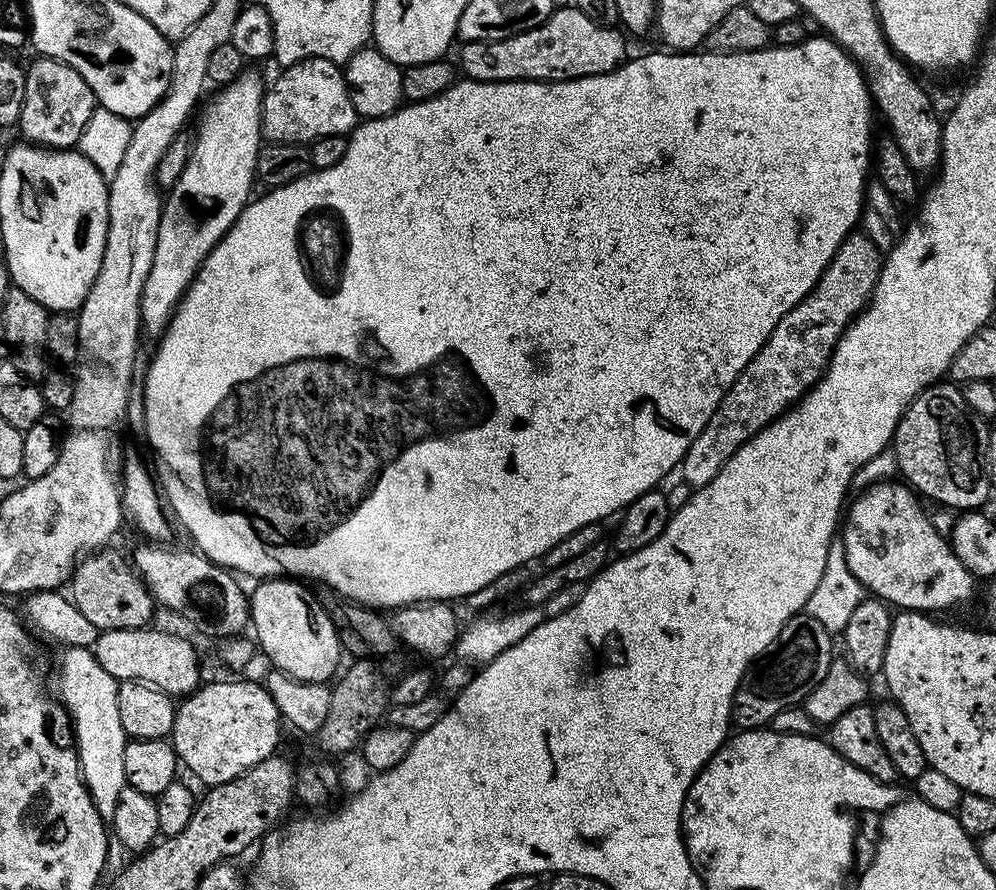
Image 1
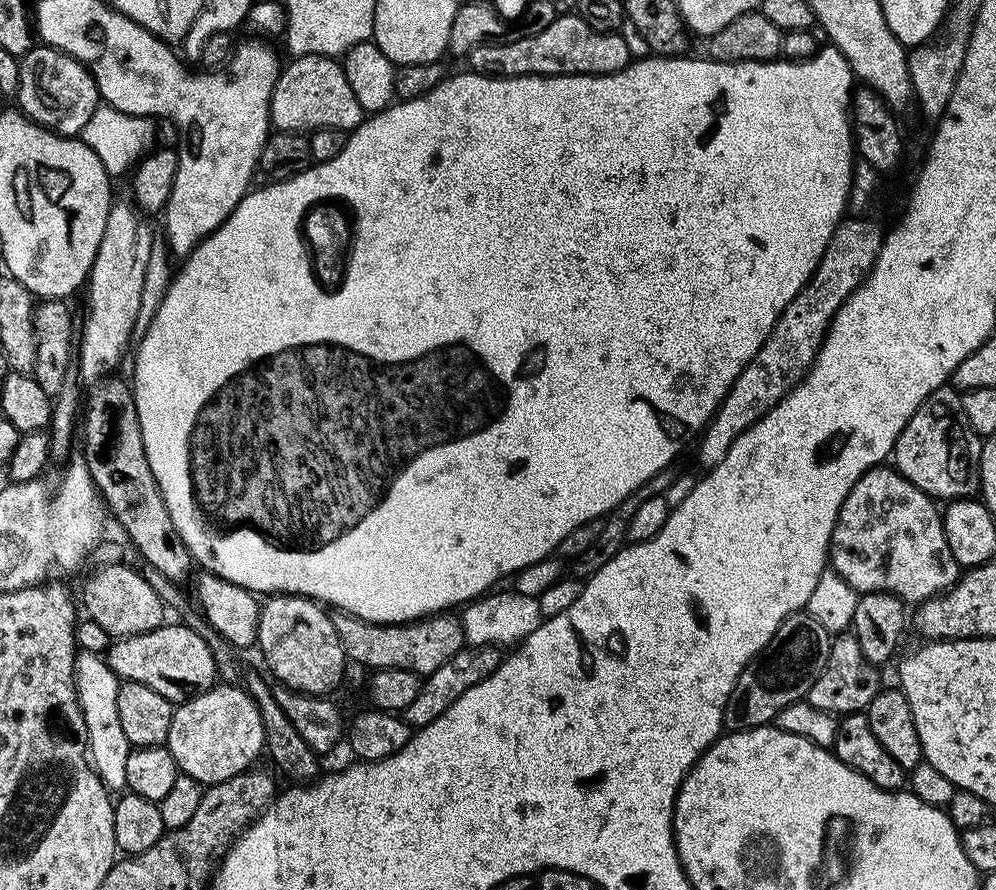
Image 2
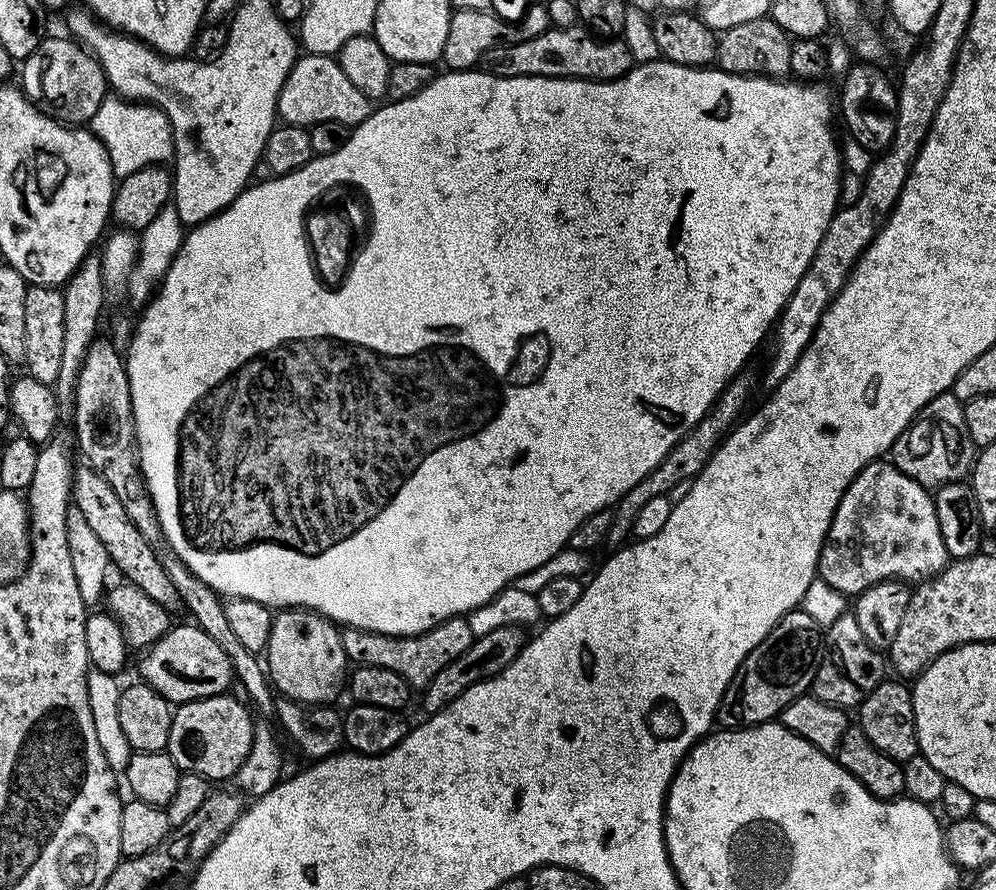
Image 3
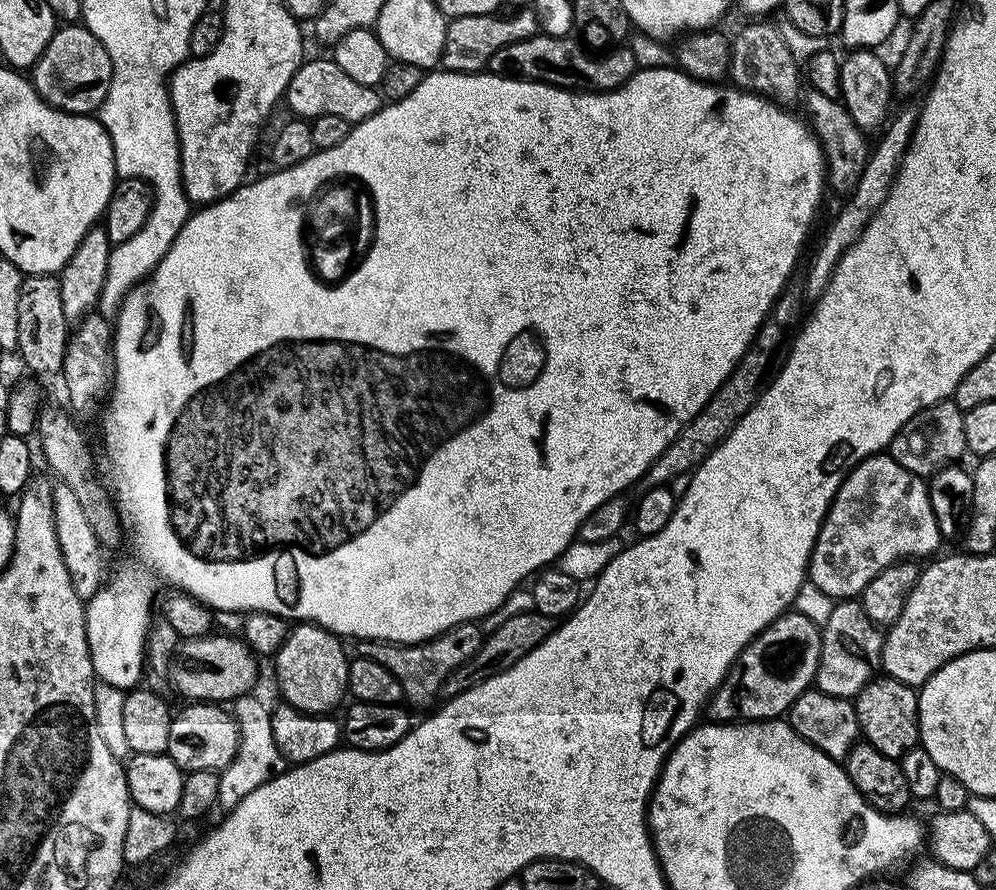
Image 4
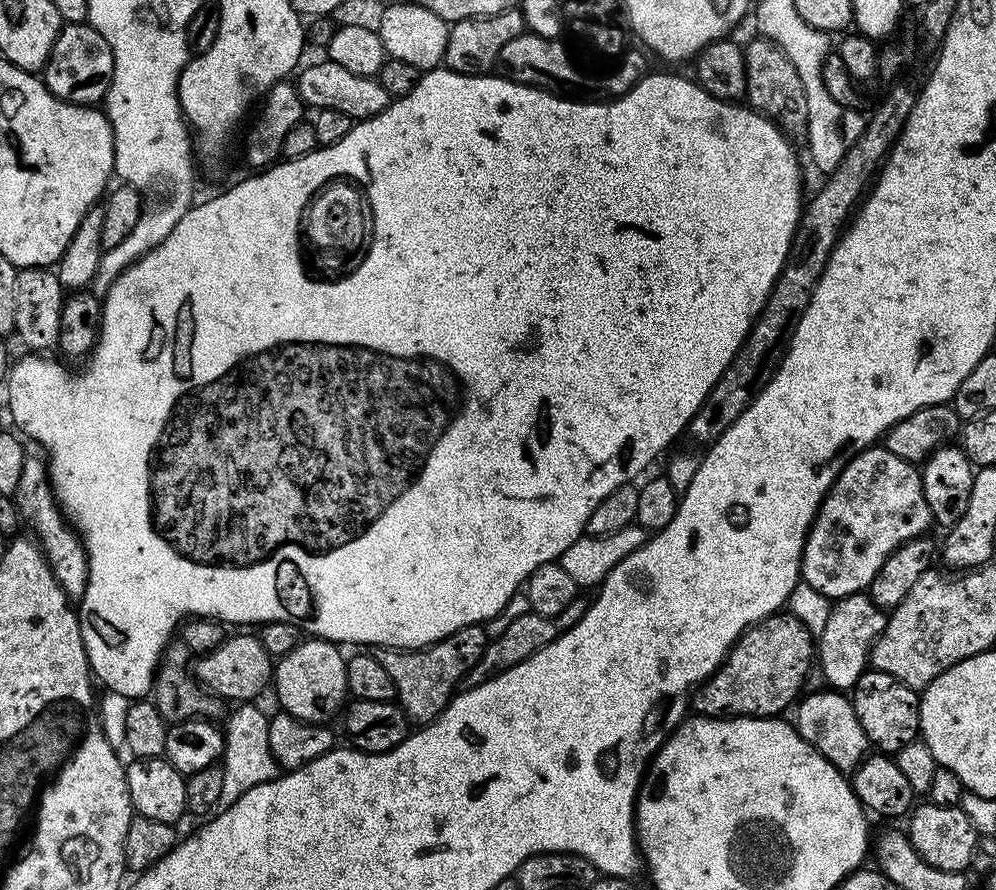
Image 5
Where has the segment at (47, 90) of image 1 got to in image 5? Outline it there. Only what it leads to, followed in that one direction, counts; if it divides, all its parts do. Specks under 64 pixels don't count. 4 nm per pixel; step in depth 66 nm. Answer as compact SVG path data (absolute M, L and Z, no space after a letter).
M88 23L63 25L42 70L48 89L60 100L95 105L107 96L113 80L114 56L110 44Z

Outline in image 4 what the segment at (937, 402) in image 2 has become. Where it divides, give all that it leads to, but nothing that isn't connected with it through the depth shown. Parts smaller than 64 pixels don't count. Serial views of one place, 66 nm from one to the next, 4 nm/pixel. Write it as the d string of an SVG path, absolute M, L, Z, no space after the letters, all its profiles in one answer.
M951 398L940 400L921 410L911 425L899 432L890 445L890 455L894 462L898 462L898 466L906 466L906 470L910 470L915 476L925 478L931 477L940 468L957 463L961 459L959 456L967 452L964 413Z

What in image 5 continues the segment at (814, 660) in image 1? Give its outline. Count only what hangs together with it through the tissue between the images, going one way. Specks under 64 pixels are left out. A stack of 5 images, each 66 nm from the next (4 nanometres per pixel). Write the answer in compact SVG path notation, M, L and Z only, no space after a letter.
M787 610L775 612L740 635L717 672L691 693L691 707L696 708L695 711L702 716L779 717L783 713L780 711L788 707L791 709L801 695L800 687L808 671L811 668L813 671L817 652L812 632L806 630L798 618L794 618Z

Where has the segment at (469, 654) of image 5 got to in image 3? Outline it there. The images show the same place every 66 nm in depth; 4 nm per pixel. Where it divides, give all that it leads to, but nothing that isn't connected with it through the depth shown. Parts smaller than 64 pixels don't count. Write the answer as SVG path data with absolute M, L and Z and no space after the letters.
M467 615L444 620L417 636L387 636L381 632L367 632L364 628L345 627L340 637L346 658L353 665L373 664L382 666L382 670L394 670L394 674L402 674L414 690L423 690L427 684L434 682L438 670L446 670L458 654L470 650L474 639Z

